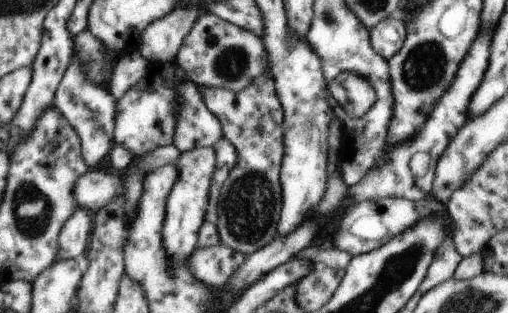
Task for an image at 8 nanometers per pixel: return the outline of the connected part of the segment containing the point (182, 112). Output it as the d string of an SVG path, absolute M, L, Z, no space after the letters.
M186 78L176 85L181 99L173 144L181 151L213 147L223 137L221 122L208 110L196 83Z

